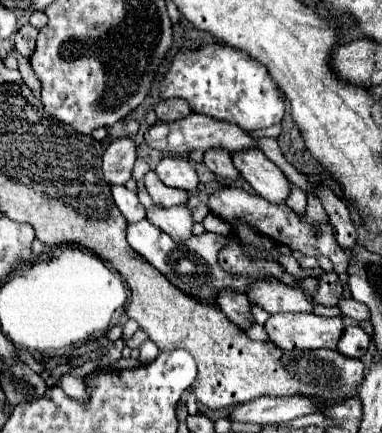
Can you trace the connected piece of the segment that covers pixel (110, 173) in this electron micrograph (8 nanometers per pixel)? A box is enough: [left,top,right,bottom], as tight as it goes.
[102,137,136,185]

